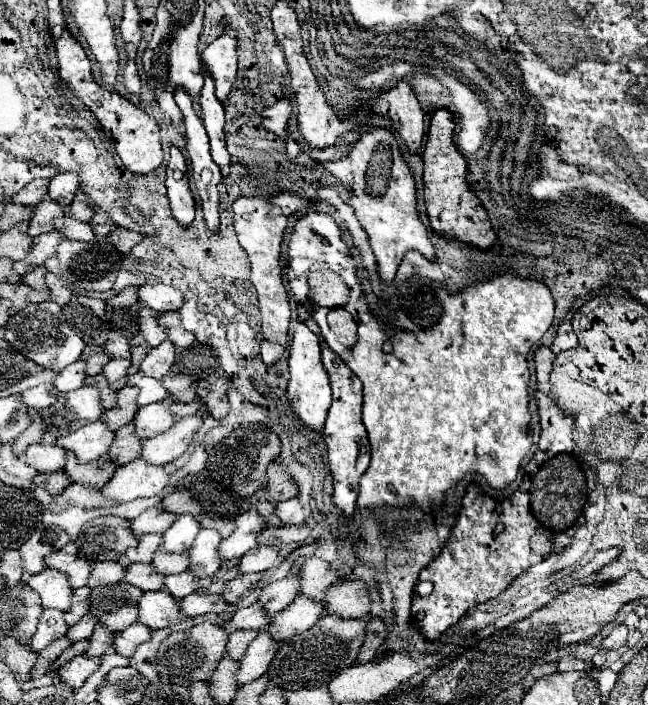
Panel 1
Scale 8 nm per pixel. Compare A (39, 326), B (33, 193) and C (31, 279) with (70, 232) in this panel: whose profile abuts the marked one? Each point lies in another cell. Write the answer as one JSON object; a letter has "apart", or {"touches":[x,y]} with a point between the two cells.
{"A":"apart","B":"apart","C":"apart"}

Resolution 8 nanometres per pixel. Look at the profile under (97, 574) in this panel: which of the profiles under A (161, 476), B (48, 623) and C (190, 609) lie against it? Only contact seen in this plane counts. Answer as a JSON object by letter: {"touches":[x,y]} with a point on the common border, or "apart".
{"A":"apart","B":"apart","C":"apart"}

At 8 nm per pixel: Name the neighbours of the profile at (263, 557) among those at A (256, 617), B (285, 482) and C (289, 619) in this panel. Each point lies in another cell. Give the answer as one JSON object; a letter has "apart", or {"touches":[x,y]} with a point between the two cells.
{"A":"apart","B":"apart","C":"apart"}

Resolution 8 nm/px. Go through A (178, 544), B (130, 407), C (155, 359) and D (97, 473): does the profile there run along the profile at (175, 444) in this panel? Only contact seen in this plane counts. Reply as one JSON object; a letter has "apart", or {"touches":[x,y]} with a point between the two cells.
{"A":"apart","B":"apart","C":"apart","D":"apart"}

